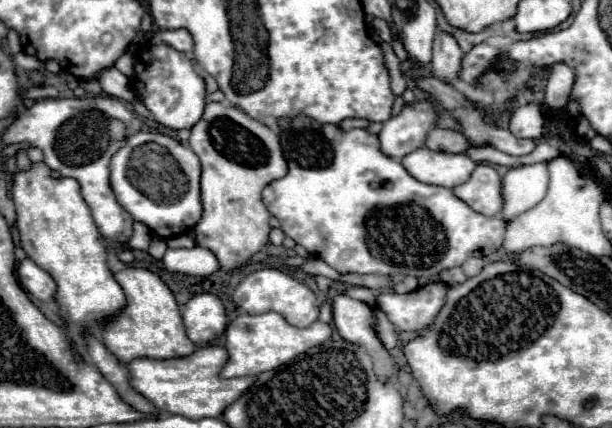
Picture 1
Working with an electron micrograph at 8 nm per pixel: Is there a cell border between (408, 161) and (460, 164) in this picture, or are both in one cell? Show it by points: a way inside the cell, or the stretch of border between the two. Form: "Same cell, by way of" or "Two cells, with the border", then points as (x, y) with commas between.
Same cell, by way of (434, 167)

